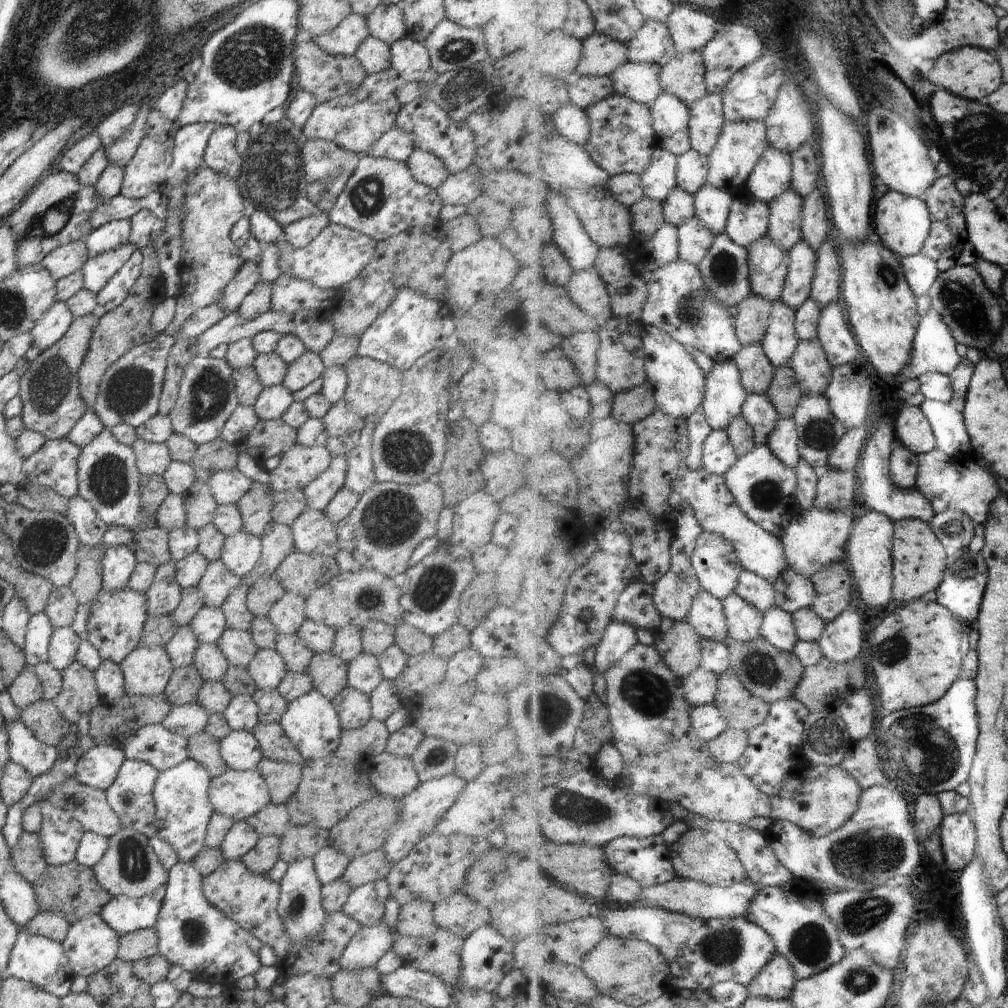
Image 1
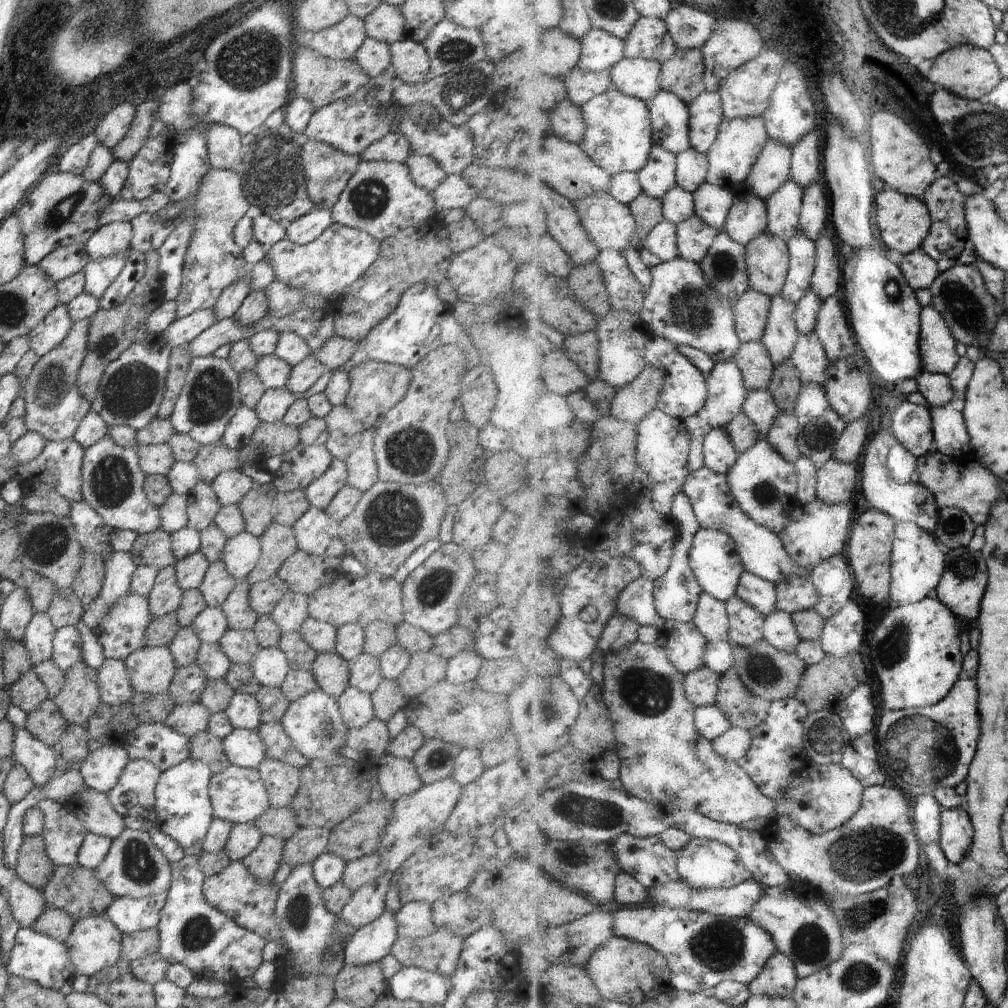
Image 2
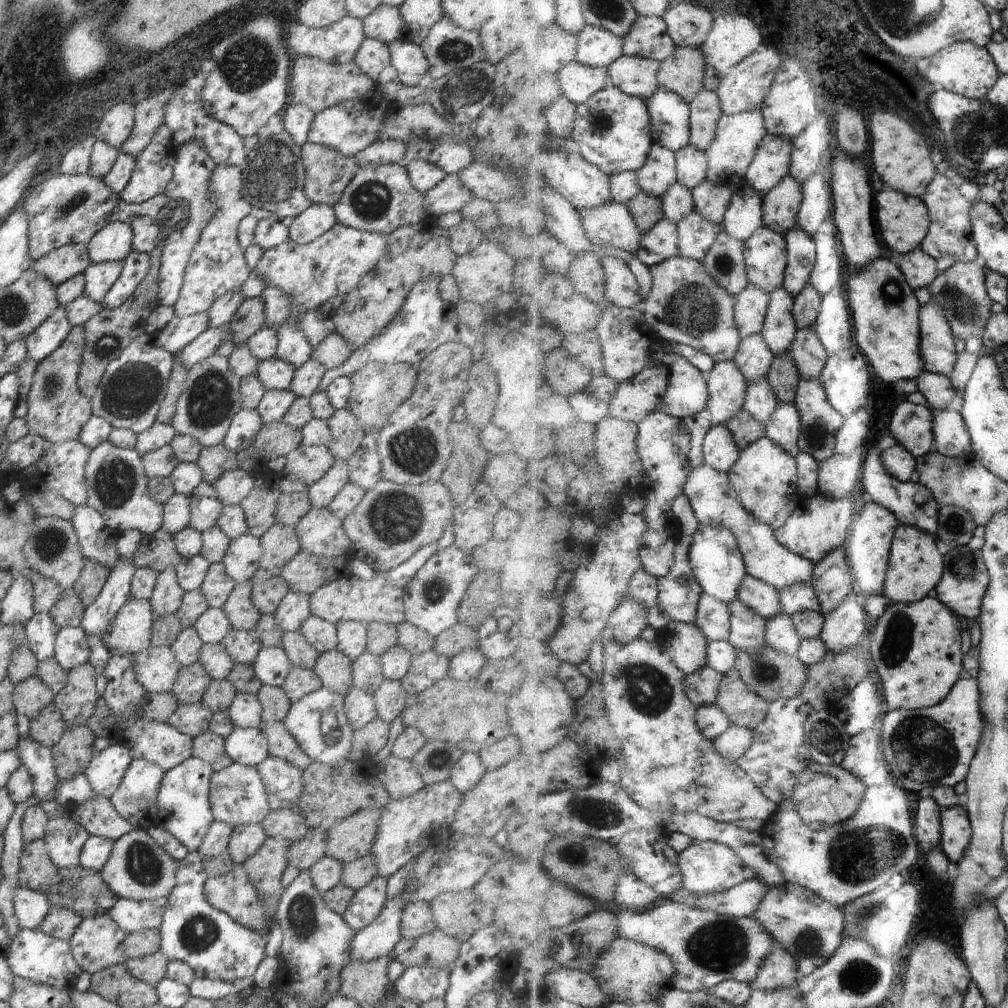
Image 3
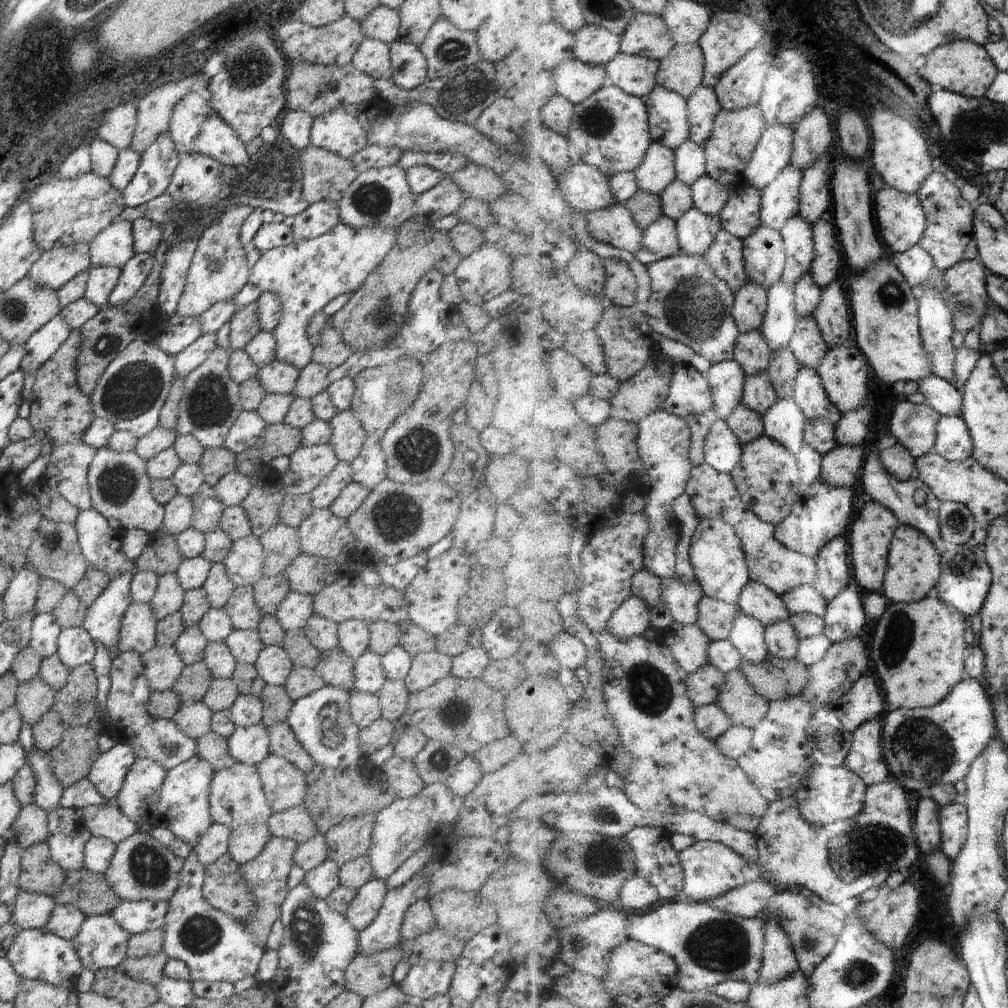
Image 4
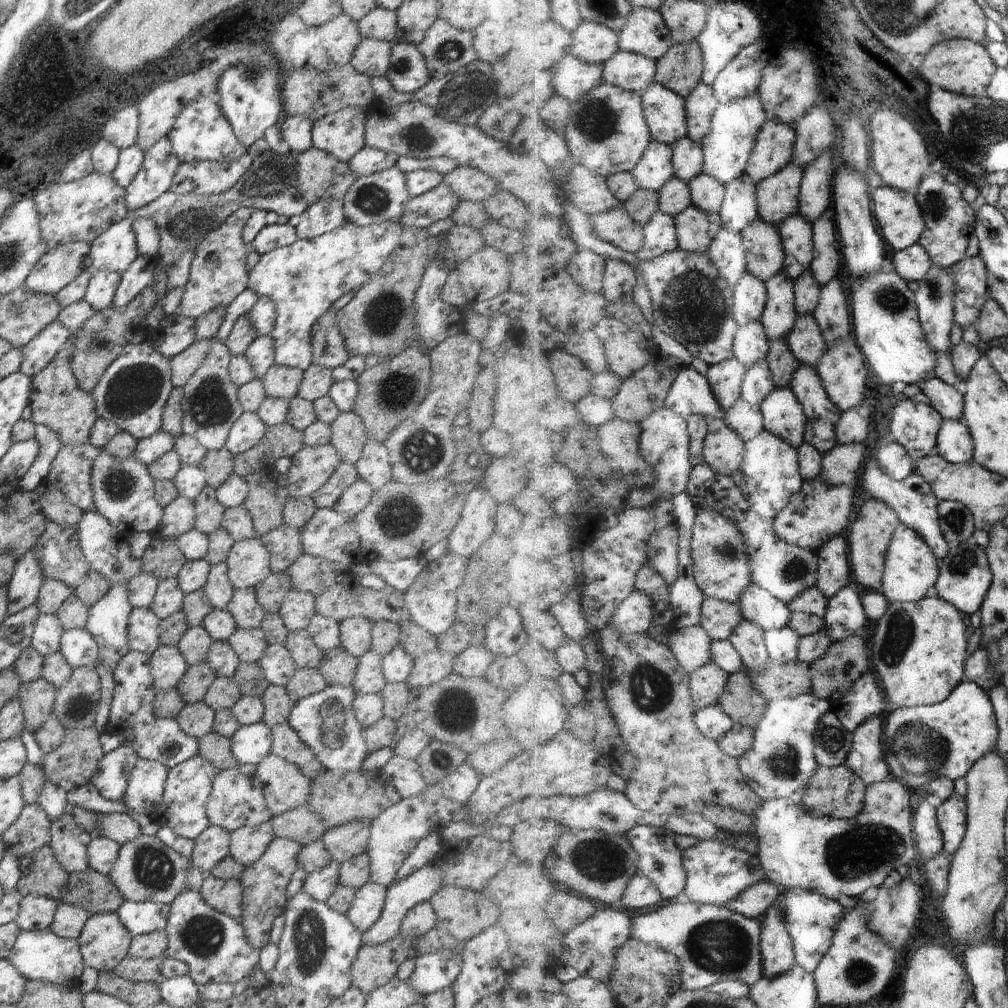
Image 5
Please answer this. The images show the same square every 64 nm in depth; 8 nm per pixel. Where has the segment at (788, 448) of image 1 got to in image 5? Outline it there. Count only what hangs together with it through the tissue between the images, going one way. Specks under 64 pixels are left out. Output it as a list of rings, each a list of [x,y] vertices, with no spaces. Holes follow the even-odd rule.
[[[779,388],[764,403],[765,430],[783,438],[797,449],[807,441],[808,417],[793,388]]]

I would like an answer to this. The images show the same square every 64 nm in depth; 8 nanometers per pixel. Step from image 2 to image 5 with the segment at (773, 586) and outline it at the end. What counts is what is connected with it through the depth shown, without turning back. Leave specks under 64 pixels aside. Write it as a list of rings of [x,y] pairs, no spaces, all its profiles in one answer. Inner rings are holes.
[[[753,584],[740,604],[745,618],[759,624],[766,633],[791,624],[791,605],[760,585]]]

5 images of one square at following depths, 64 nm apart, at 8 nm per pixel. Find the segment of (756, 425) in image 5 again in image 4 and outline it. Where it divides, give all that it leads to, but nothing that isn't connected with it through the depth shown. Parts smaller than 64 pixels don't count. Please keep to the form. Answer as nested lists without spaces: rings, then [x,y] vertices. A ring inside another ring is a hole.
[[[742,404],[727,421],[744,446],[766,435],[764,416],[748,408],[745,404]]]

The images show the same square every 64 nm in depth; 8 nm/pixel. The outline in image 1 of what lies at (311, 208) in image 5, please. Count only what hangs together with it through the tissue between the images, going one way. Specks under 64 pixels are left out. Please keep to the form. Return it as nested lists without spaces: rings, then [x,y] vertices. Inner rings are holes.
[[[321,212],[319,215],[306,217],[285,226],[282,239],[294,249],[301,249],[310,244],[328,224],[330,224],[329,213]]]

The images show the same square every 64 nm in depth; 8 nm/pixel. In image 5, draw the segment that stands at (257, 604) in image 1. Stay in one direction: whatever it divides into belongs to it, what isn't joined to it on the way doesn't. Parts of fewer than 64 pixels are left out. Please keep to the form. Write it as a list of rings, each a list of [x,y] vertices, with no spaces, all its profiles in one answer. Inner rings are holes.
[[[286,572],[272,573],[262,579],[255,587],[258,604],[267,613],[278,613],[287,595],[293,588],[290,577]]]

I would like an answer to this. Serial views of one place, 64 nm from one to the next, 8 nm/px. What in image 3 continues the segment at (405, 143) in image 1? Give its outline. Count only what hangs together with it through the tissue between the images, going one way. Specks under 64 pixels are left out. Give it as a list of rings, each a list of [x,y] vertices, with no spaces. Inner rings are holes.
[[[380,139],[356,154],[359,167],[364,165],[400,164],[405,158],[407,145],[399,140]]]

